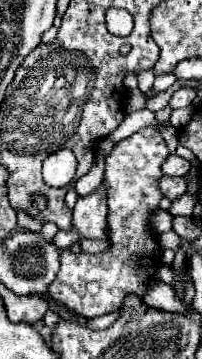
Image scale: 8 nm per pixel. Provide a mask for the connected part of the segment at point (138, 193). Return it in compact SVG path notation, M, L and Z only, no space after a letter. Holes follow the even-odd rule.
M140 129L132 137L120 141L106 157L104 185L106 193L112 193L112 203L108 211L110 223L110 249L100 255L72 253L60 255L60 271L52 281L48 295L76 313L92 319L112 311L118 311L128 293L144 295L146 277L138 277L136 267L156 267L160 265L162 249L156 243L154 233L148 227L150 213L158 209L162 193L158 189L158 177L162 177L162 163L168 157L168 147L156 129ZM158 251L158 257L154 255Z

